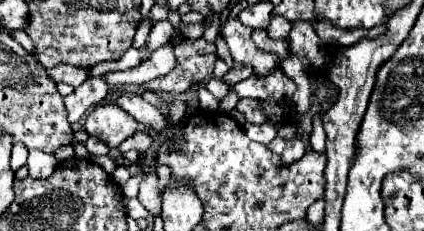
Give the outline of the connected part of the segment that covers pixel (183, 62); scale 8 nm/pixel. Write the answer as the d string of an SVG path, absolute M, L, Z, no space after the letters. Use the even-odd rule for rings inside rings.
M183 38L181 48L175 46L173 52L177 58L177 66L169 74L141 84L143 90L163 94L183 94L191 86L195 84L201 86L213 76L215 60L219 58L217 46L213 42L207 42L205 38L199 40Z

